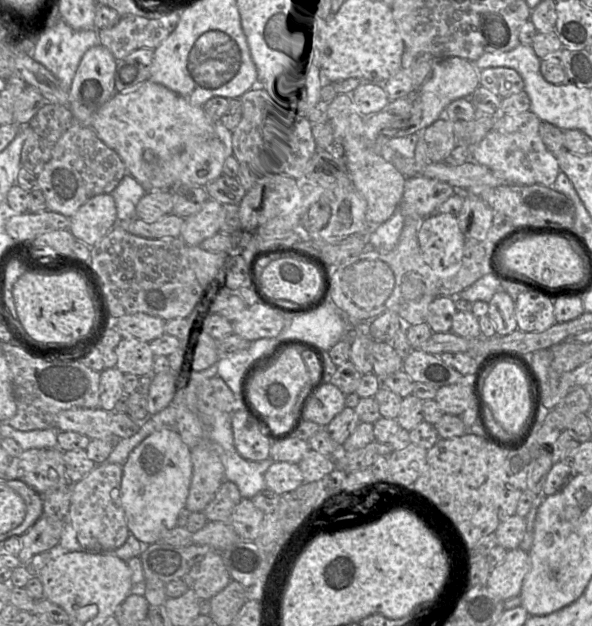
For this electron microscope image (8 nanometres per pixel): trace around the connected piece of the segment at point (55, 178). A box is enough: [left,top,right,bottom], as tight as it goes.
[36,120,126,218]

